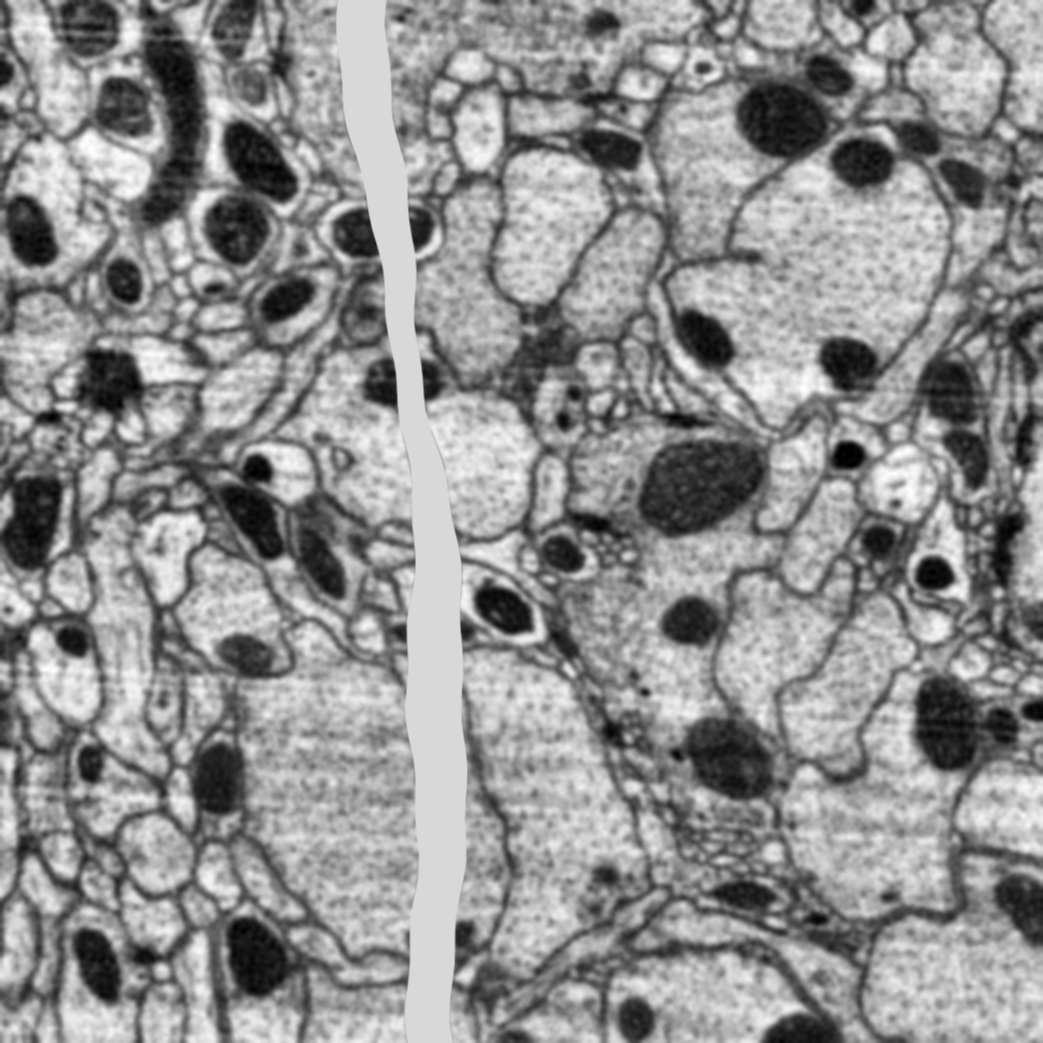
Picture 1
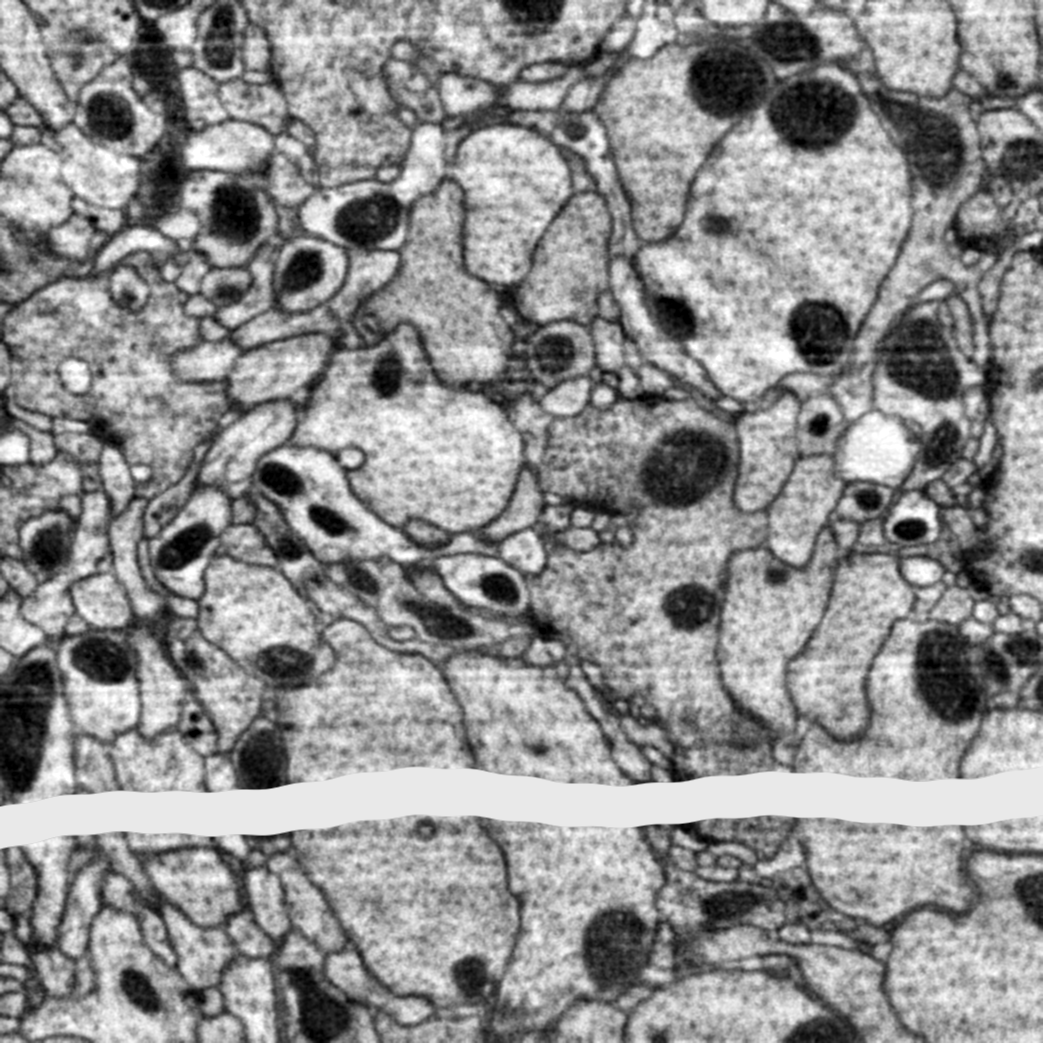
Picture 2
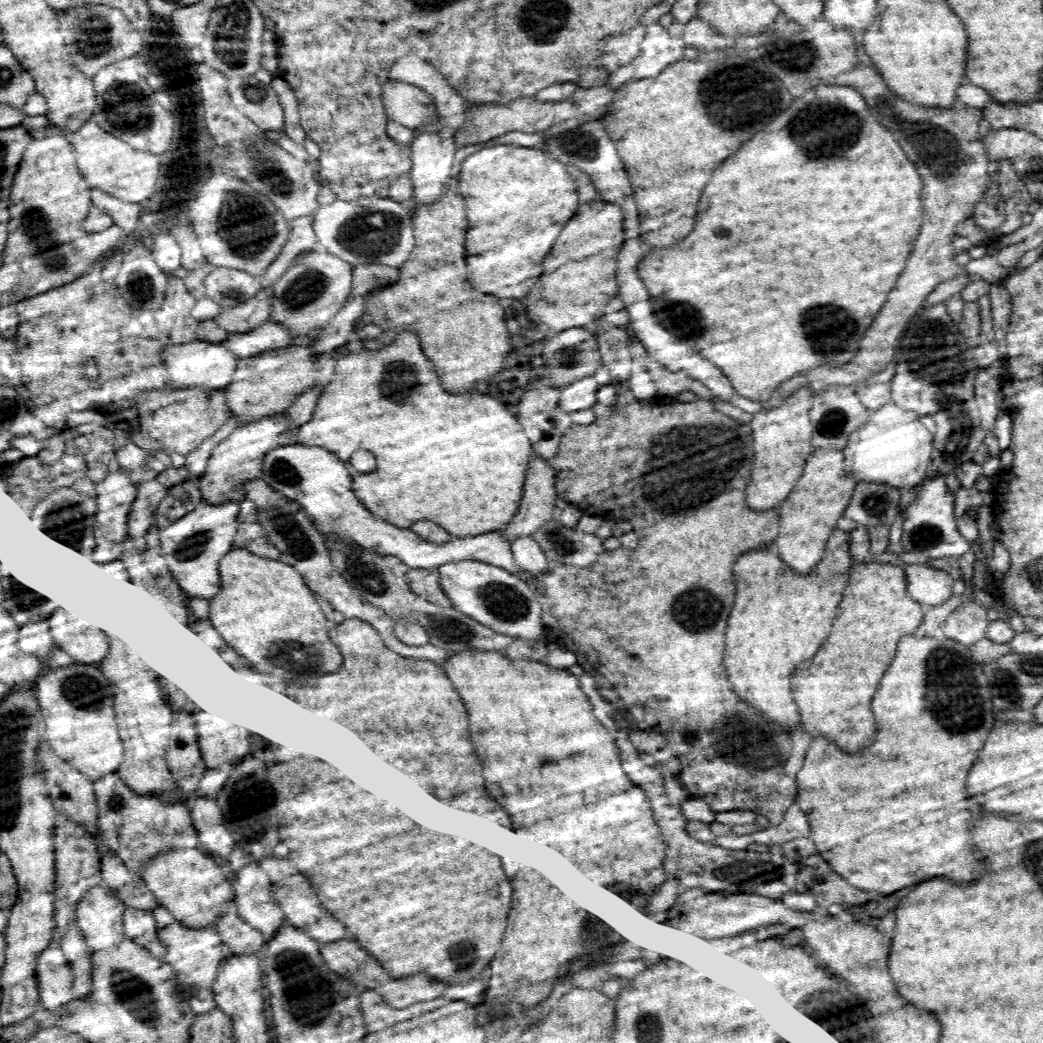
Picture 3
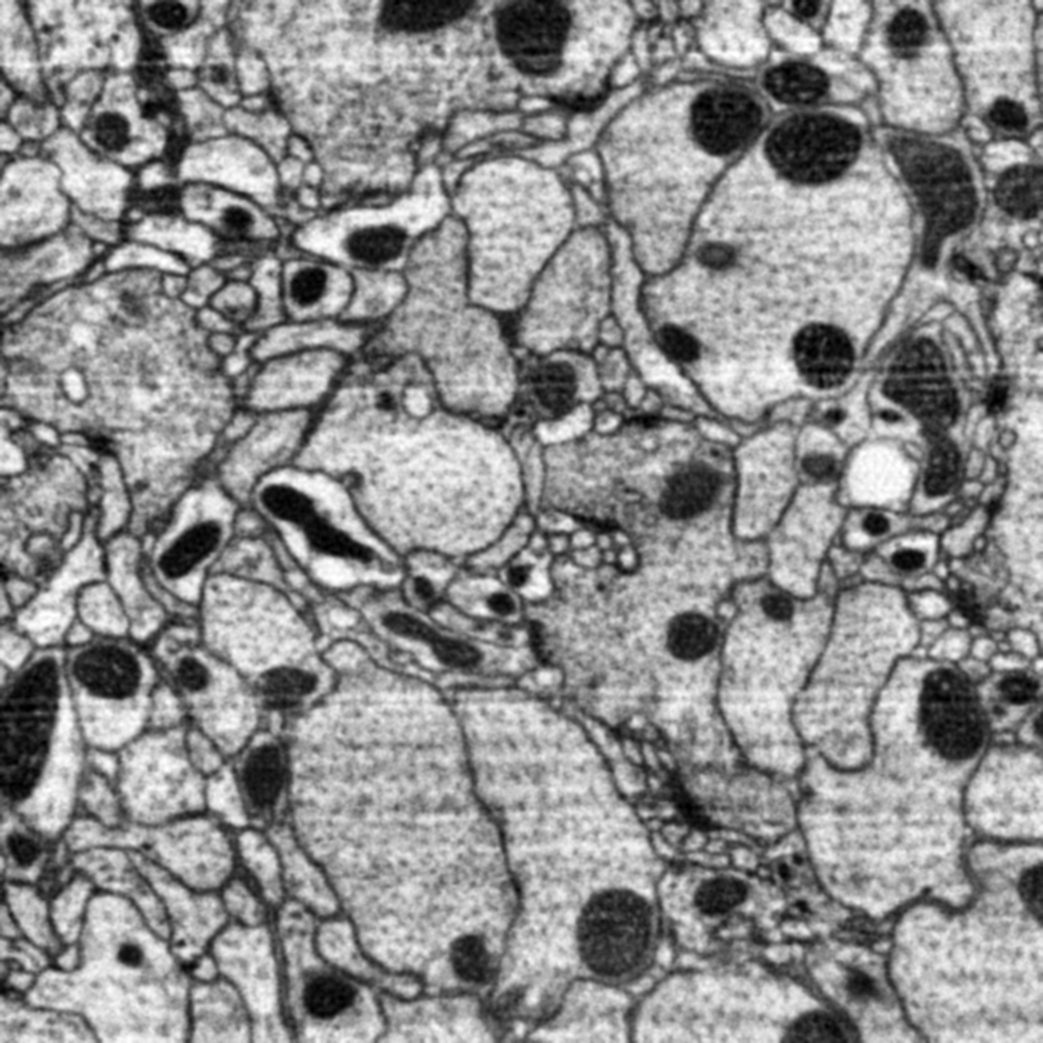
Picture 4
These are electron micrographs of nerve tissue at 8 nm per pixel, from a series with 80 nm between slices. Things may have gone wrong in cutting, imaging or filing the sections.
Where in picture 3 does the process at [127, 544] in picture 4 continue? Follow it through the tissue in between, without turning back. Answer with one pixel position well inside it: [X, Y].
[144, 508]

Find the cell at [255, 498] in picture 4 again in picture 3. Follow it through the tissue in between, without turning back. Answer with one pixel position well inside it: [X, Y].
[313, 476]

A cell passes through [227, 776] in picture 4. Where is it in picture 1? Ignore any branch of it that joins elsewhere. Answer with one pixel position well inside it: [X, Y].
[180, 802]

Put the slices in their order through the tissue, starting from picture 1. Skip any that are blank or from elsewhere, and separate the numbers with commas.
1, 3, 2, 4

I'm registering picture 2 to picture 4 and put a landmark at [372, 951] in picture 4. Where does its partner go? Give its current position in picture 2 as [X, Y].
[373, 978]

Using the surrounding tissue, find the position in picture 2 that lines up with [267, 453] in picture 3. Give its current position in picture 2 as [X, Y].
[256, 452]

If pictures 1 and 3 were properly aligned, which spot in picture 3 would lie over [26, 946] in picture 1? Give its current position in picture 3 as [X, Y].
[73, 996]

